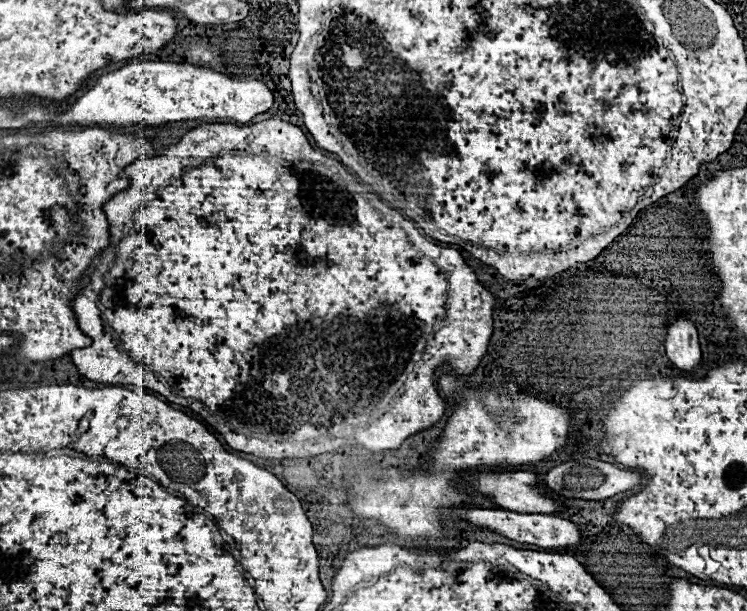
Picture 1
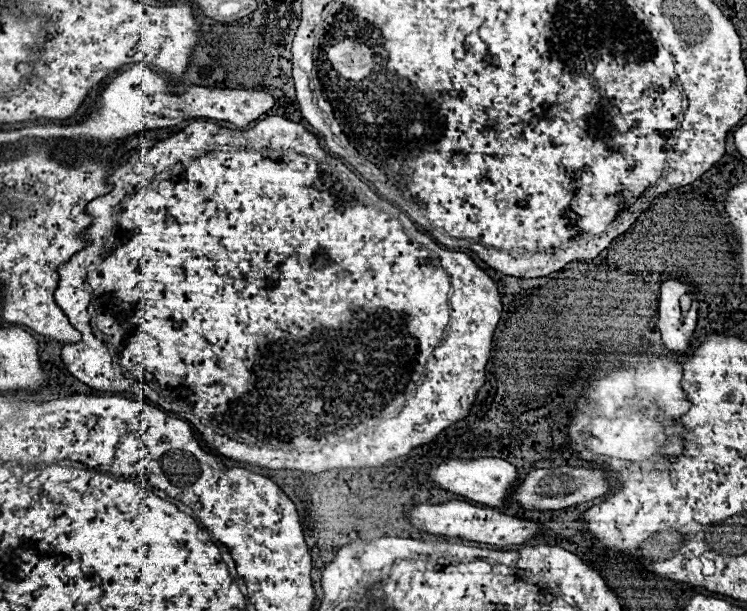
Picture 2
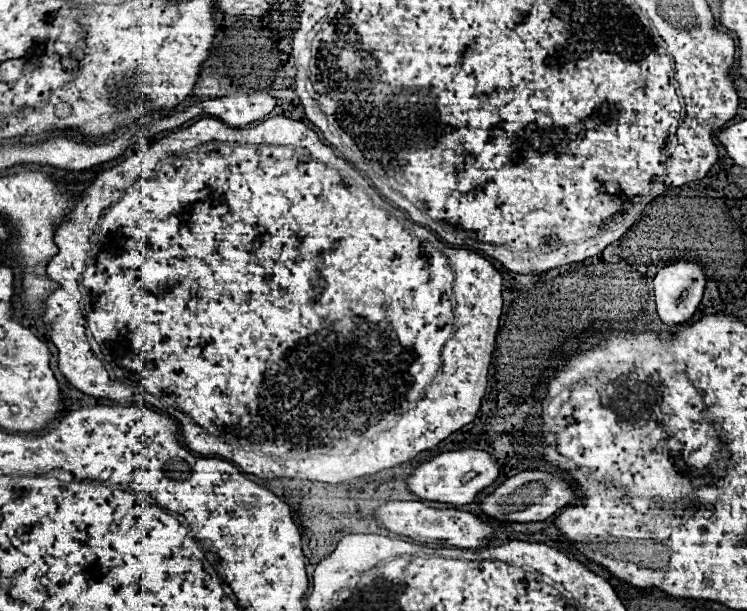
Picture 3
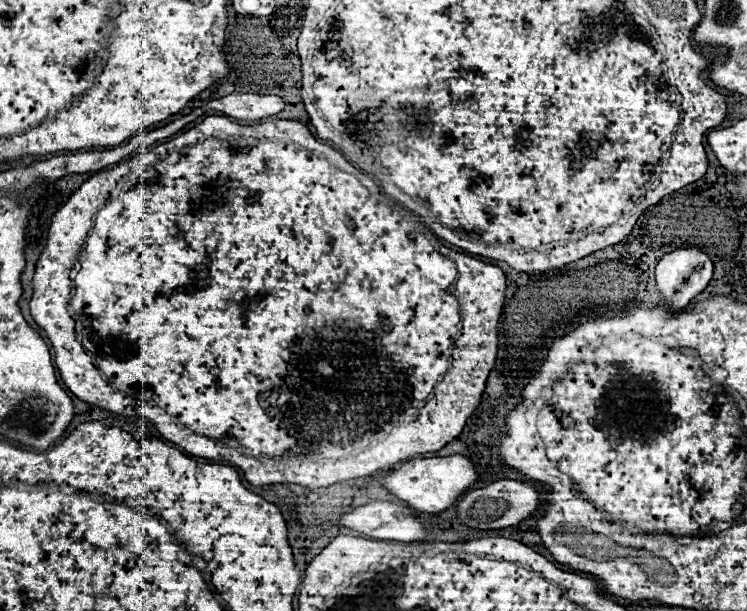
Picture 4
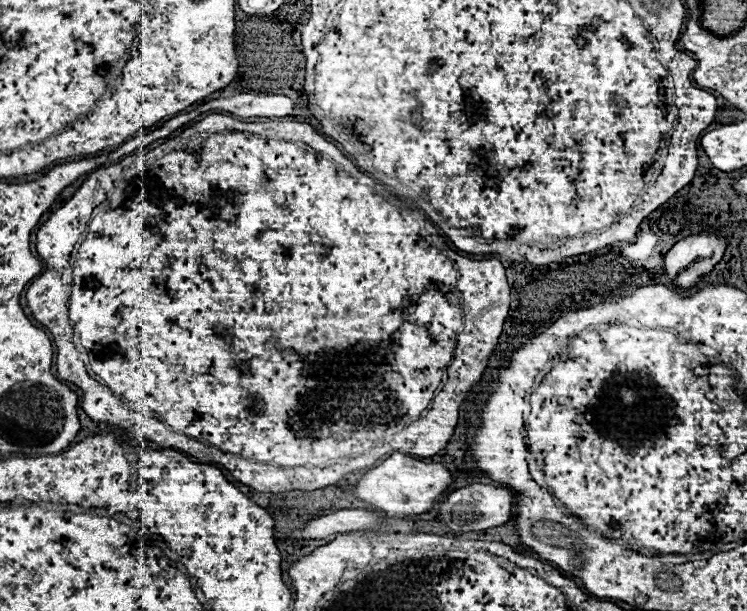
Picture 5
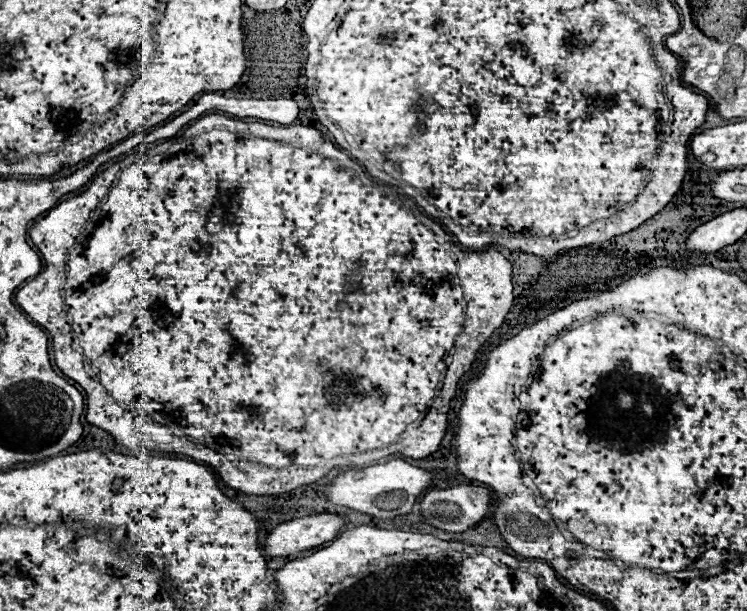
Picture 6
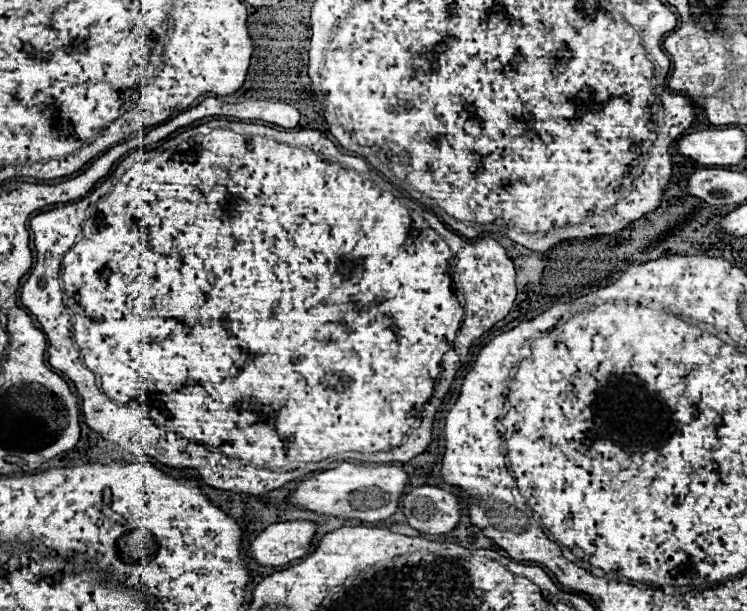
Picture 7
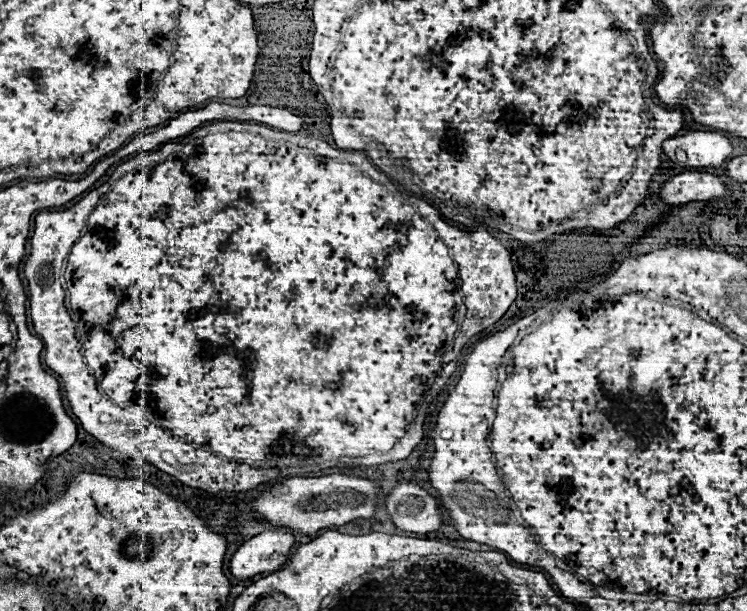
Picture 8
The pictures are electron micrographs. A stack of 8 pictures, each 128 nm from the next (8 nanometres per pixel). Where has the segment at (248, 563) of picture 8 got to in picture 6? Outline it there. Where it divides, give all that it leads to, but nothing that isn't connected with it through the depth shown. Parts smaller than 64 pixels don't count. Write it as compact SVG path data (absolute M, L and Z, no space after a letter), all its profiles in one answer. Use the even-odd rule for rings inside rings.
M338 514L294 518L282 522L268 534L264 542L264 550L268 556L298 554L302 550L310 550L328 540L334 540L344 524L346 524L344 516Z

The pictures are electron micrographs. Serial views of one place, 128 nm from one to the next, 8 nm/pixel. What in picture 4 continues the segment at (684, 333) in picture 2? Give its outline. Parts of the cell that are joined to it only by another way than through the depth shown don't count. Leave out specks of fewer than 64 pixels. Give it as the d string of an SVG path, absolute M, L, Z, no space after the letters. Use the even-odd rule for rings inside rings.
M682 248L666 254L656 266L656 284L668 310L686 308L708 286L712 270L712 260L698 250Z

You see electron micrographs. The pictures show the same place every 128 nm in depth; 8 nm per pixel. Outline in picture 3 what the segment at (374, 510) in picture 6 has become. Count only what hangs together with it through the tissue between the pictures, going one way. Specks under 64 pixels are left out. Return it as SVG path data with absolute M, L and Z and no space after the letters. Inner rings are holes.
M460 450L460 452L440 454L430 462L420 464L406 482L408 490L424 500L460 506L460 504L474 504L478 494L486 490L494 480L498 480L498 476L500 476L500 466L494 456L482 450Z

